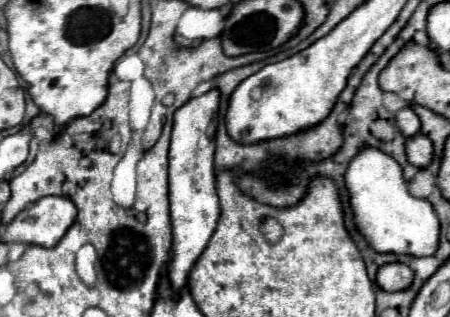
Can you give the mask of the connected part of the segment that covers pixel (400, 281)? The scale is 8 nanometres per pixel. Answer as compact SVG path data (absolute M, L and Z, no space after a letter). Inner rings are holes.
M392 262L392 264L384 264L378 274L376 274L376 284L386 290L386 292L396 292L396 290L404 290L412 284L414 274L412 270L402 264L402 262Z

